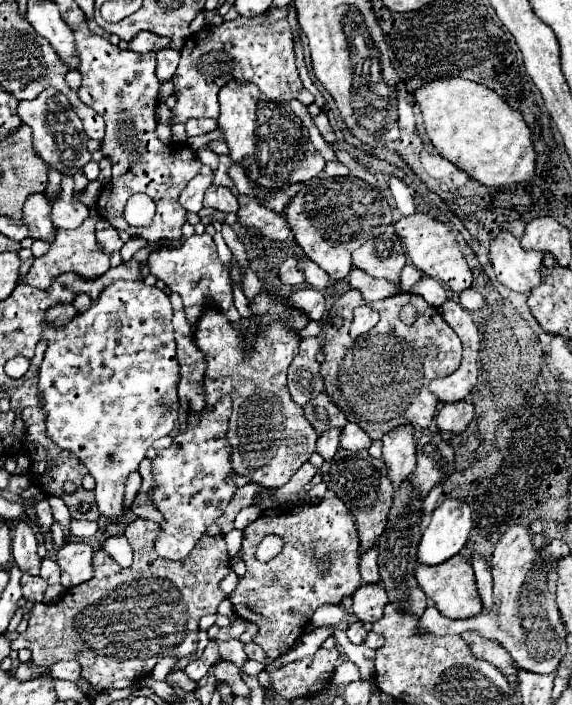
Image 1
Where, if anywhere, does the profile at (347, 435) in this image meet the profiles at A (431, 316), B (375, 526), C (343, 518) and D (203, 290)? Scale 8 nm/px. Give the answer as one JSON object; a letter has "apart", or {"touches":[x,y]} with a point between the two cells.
{"A":{"touches":[362,428]},"B":{"touches":[353,450]},"C":"apart","D":"apart"}

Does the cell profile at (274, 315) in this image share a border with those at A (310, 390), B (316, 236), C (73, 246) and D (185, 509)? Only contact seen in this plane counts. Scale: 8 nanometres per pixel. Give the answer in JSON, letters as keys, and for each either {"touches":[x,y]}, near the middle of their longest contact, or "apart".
{"A":{"touches":[287,378]},"B":"apart","C":"apart","D":{"touches":[228,427]}}

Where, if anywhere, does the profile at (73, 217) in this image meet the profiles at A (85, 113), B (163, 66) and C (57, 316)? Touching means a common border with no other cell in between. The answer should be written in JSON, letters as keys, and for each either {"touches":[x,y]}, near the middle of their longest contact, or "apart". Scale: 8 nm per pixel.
{"A":"apart","B":"apart","C":"apart"}

